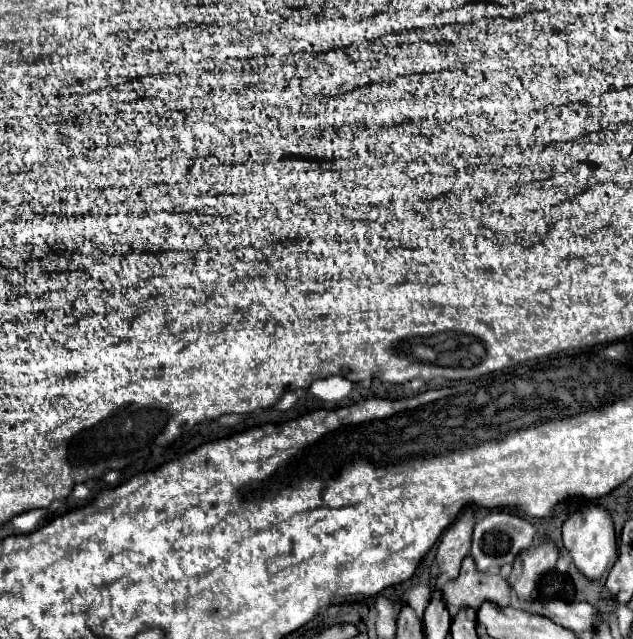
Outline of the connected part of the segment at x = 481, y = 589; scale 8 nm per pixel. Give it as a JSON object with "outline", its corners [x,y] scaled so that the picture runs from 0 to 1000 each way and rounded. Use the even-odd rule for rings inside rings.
{"outline":[[[742,869],[730,881],[727,903],[717,909],[708,909],[698,922],[698,941],[711,953],[711,959],[724,959],[733,950],[758,953],[765,941],[777,941],[787,950],[806,947],[806,915],[790,900],[771,900],[758,897],[749,887],[749,878]]]}

